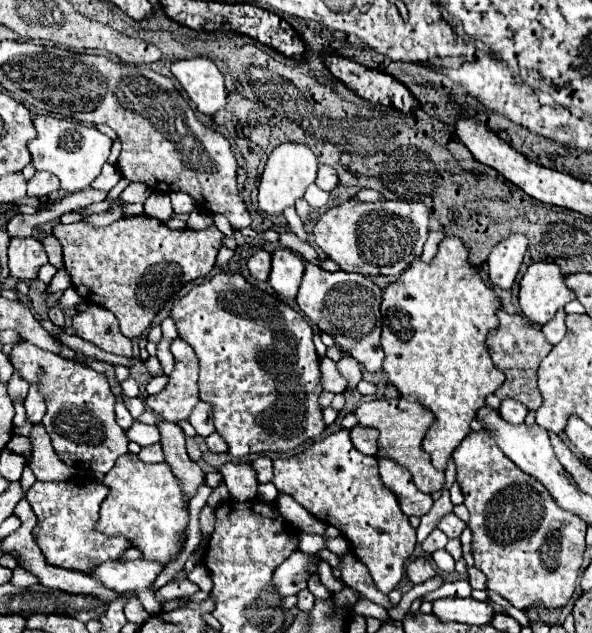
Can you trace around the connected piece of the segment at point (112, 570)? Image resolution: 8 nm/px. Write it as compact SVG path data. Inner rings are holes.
M127 560L127 562L107 562L91 572L97 580L107 584L107 588L117 592L135 592L143 608L153 616L161 612L161 604L155 598L155 580L165 566L155 560Z

